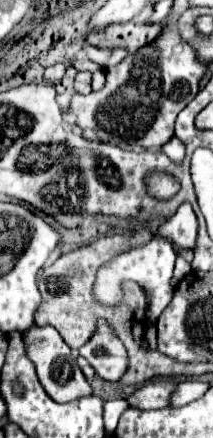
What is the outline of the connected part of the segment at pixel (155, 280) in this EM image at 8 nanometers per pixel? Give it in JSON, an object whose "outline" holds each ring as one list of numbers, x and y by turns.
{"outline":[[151,238,147,244,133,248,125,254,119,254,113,262,109,262,105,266,105,270,101,268,97,272,97,282,95,282,95,300,101,302,103,306,113,306,119,304,123,298,121,292,121,282,123,280,135,280,139,286,143,286,143,292,147,296,147,318,149,320,157,320,159,314,169,306,171,298,173,298,173,288,169,286,169,280,173,276,173,268,175,268,175,260,177,260,177,252,173,250,173,244,163,240,163,238]]}

